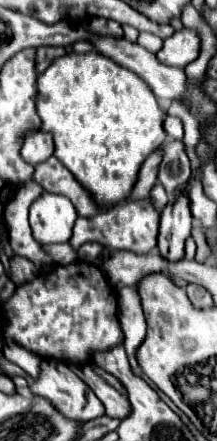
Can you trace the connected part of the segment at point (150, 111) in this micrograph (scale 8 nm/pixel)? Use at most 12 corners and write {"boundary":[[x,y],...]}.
{"boundary":[[98,52],[38,78],[54,156],[102,212],[168,138],[146,82]]}

